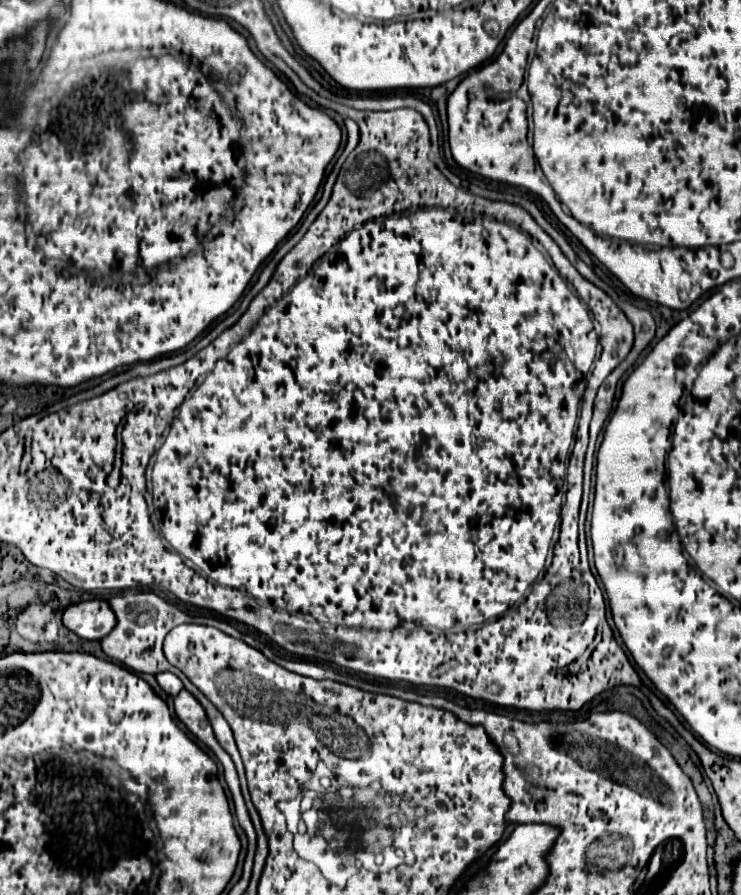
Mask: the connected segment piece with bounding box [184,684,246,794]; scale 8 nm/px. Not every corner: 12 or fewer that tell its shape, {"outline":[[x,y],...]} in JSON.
{"outline":[[184,688],[204,706],[220,746],[232,756],[246,794],[244,766],[228,722],[202,692]]}

